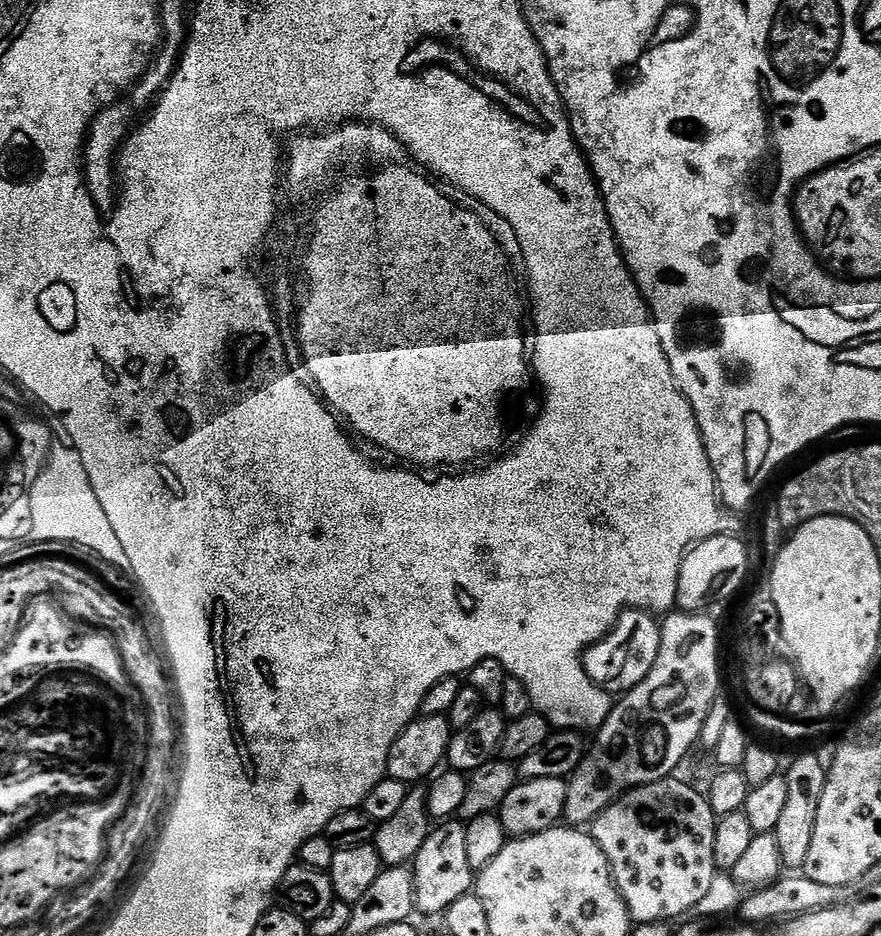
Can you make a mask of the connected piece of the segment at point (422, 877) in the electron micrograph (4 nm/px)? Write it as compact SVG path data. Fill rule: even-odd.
M440 822L429 831L422 850L414 861L416 906L428 916L439 917L458 898L469 895L474 888L474 869L470 866L470 854L466 850L466 830L460 822Z

